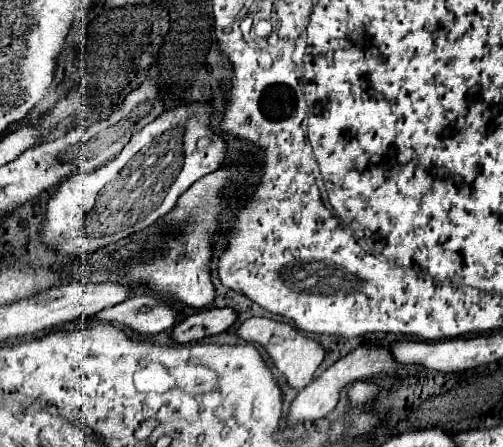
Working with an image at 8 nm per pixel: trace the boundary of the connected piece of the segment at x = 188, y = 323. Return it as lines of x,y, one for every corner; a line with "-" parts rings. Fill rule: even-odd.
230,307
204,309
204,311
198,311
198,313
186,317
184,321
176,323
172,327
170,337
174,343
180,343
180,345
194,343
204,337
218,335
218,333
226,331
234,321
236,321
236,311

